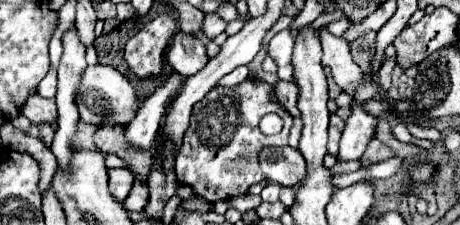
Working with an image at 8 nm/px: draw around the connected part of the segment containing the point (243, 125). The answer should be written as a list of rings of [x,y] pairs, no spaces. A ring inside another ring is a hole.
[[[245,80],[233,88],[221,88],[221,94],[213,88],[205,100],[195,104],[197,110],[203,112],[203,130],[199,130],[197,122],[191,122],[183,136],[181,152],[175,162],[177,180],[181,184],[193,186],[197,196],[203,196],[213,204],[217,200],[241,196],[251,184],[263,180],[257,164],[257,152],[263,146],[285,146],[289,128],[293,126],[293,116],[271,102],[271,88],[271,84],[261,80]],[[269,112],[283,118],[283,130],[277,136],[265,136],[259,130],[259,120]]]

